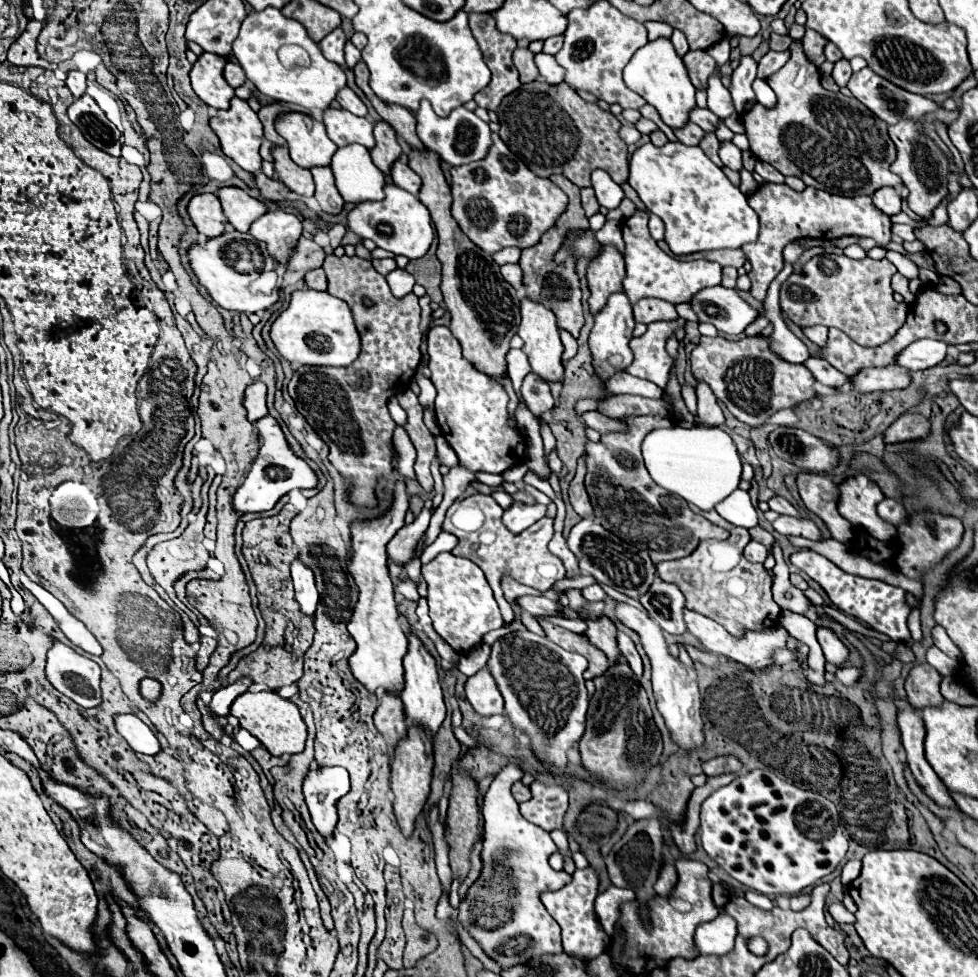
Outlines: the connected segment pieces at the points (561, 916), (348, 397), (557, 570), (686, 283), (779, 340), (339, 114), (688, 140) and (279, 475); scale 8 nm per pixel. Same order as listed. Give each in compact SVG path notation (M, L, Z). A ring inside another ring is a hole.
M591 865L587 869L577 869L573 873L571 883L567 883L563 889L559 889L555 893L541 893L541 903L545 905L549 915L561 927L563 951L569 955L581 957L585 961L599 957L609 945L609 935L605 935L605 931L601 929L601 925L597 921L597 913L593 909L597 895L599 895L599 875Z
M325 257L323 263L325 275L329 279L329 293L341 301L345 301L353 313L357 333L361 337L361 353L353 365L347 367L299 367L289 381L289 395L297 405L297 411L307 419L307 423L317 431L317 435L329 445L329 461L339 469L339 473L353 485L349 499L355 505L375 505L375 483L379 475L393 475L391 467L391 437L395 429L395 421L387 411L387 399L409 387L419 363L421 363L421 331L419 331L419 299L409 293L403 299L395 299L383 275L379 275L371 261L359 257ZM363 297L375 301L373 307L363 305Z
M473 495L469 499L457 500L449 507L443 521L443 531L449 531L459 539L457 547L451 551L453 555L463 555L483 569L505 623L511 623L514 620L514 612L504 598L501 589L502 577L509 575L523 585L549 589L553 581L565 577L565 567L561 559L547 549L547 543L553 537L551 517L543 517L527 531L515 535L505 529L501 520L502 514L503 509L490 495Z
M635 211L631 219L623 225L623 241L625 241L625 279L623 291L627 293L629 301L635 303L643 297L657 297L669 301L673 305L691 303L695 293L705 287L715 287L721 283L721 267L711 261L679 261L659 249L655 239L647 227L649 215L645 211Z
M767 313L773 323L773 333L769 335L769 349L783 361L805 363L809 359L807 347L785 327L781 313Z
M325 109L323 123L327 127L329 139L337 147L345 147L351 143L359 143L367 149L375 147L373 139L373 123L365 117L357 117L347 113L345 109Z
M689 121L687 127L681 127L675 131L675 137L685 145L699 145L699 141L705 137L705 131Z
M267 415L267 417L259 419L257 429L263 435L263 445L261 445L259 455L257 455L257 459L253 463L253 469L249 471L243 485L233 495L233 507L239 513L269 511L289 491L293 491L293 489L315 489L319 485L317 473L303 459L299 459L291 451L291 447L289 447L289 443L287 443L287 439L285 439L285 435L283 435L283 431L281 431L275 417Z

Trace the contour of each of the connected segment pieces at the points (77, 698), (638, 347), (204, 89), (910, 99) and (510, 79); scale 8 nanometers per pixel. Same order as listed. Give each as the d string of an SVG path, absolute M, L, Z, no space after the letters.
M55 643L47 653L47 679L83 709L101 705L101 669L89 657L77 655L71 647Z
M657 321L647 327L645 335L631 339L629 347L633 351L633 363L625 369L625 373L665 387L673 369L673 359L665 351L665 339L673 335L677 327L685 327L685 321Z
M203 53L191 69L191 85L201 101L215 109L227 109L233 99L233 87L223 77L227 59L211 53Z
M869 67L853 73L847 87L855 99L859 99L867 109L871 109L889 125L907 117L919 119L939 109L939 105L931 99L899 89L897 85L873 73Z
M469 13L469 27L473 31L473 37L477 39L481 51L483 51L483 57L485 57L485 63L487 67L491 69L493 77L491 77L491 83L481 89L477 95L475 95L475 103L487 111L495 111L501 103L501 99L509 93L513 93L515 89L519 89L519 73L511 61L511 53L513 49L517 47L517 39L511 37L511 35L505 35L505 33L499 33L499 29L495 29L495 21L491 21L491 17L487 17L487 13Z

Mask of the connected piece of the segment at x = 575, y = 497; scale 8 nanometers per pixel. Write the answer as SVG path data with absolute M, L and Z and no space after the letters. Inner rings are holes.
M585 457L579 459L577 473L575 473L571 487L569 487L569 499L571 499L571 505L577 511L577 515L589 517L589 515L593 515L593 507L589 503L589 497L587 497L587 491L583 485L583 477L585 477Z

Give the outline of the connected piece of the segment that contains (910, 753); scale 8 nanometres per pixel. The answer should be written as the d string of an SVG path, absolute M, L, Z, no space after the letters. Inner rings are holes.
M909 703L903 705L897 711L897 725L901 731L901 741L905 747L907 763L919 781L919 785L925 789L925 793L941 807L957 807L955 801L947 795L947 787L937 777L937 773L931 769L931 765L925 759L923 753L923 739L925 739L925 727L919 711L915 711Z

